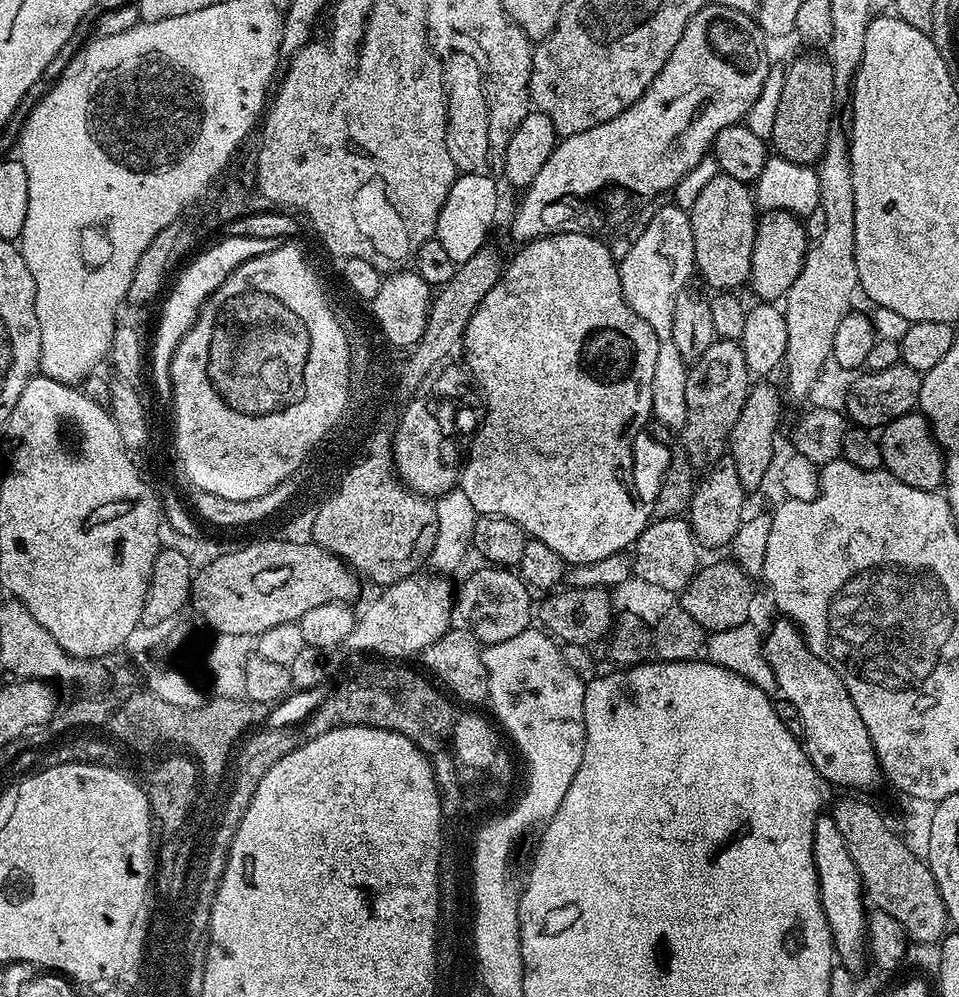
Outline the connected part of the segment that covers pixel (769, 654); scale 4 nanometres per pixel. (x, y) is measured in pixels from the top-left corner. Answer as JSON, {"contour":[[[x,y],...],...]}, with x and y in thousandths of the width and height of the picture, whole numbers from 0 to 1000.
{"contour":[[[821,620],[809,621],[811,622],[806,624],[805,631],[796,639],[797,655],[807,672],[812,697],[828,704],[832,720],[836,720],[838,754],[845,760],[851,775],[855,777],[856,783],[863,785],[864,782],[868,786],[878,786],[882,790],[909,790],[913,785],[919,785],[918,765],[903,732],[903,724],[899,724],[899,716],[895,716],[895,708],[891,708],[878,680],[874,680],[863,663],[840,645],[827,623]]]}

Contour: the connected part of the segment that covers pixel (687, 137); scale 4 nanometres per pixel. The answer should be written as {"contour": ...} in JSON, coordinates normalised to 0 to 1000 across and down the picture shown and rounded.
{"contour":[[[749,2],[735,3],[728,14],[719,18],[715,30],[711,30],[711,38],[707,38],[707,46],[703,46],[699,58],[690,70],[686,70],[682,82],[678,82],[665,102],[649,110],[649,114],[636,118],[636,122],[607,130],[607,134],[587,137],[581,143],[574,158],[569,158],[569,166],[561,171],[561,179],[557,179],[554,187],[543,196],[546,198],[534,217],[535,239],[550,243],[578,236],[580,221],[584,221],[576,217],[580,199],[611,191],[613,173],[634,171],[634,185],[642,185],[642,189],[663,189],[663,193],[683,193],[686,197],[700,194],[709,180],[739,155],[748,134],[757,130],[757,126],[773,123],[779,117],[782,106],[786,106],[786,98],[795,94],[803,67],[801,48],[797,43],[799,37],[781,13]]]}

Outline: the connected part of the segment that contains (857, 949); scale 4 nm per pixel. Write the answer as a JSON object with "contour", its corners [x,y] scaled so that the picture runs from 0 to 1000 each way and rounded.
{"contour":[[[856,816],[849,824],[849,865],[853,873],[853,893],[857,901],[857,913],[868,934],[868,950],[875,966],[887,975],[896,976],[903,967],[905,942],[905,915],[900,885],[895,871],[882,853],[881,842],[870,826],[865,816]]]}

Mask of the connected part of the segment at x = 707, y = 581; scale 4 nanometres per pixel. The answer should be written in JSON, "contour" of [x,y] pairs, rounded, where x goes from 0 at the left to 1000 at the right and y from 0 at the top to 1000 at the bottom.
{"contour":[[[756,560],[727,571],[724,580],[707,598],[707,608],[736,634],[751,634],[770,629],[781,623],[784,610],[784,582],[769,564]]]}

